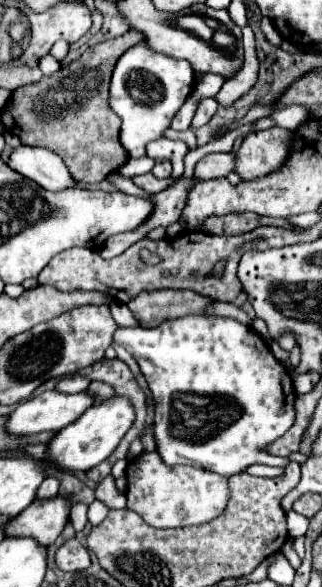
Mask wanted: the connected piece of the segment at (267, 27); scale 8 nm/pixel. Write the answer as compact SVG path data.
M263 17L260 22L260 29L262 30L263 34L265 35L266 39L274 46L280 47L283 42L283 37L277 28L275 27L273 21Z

